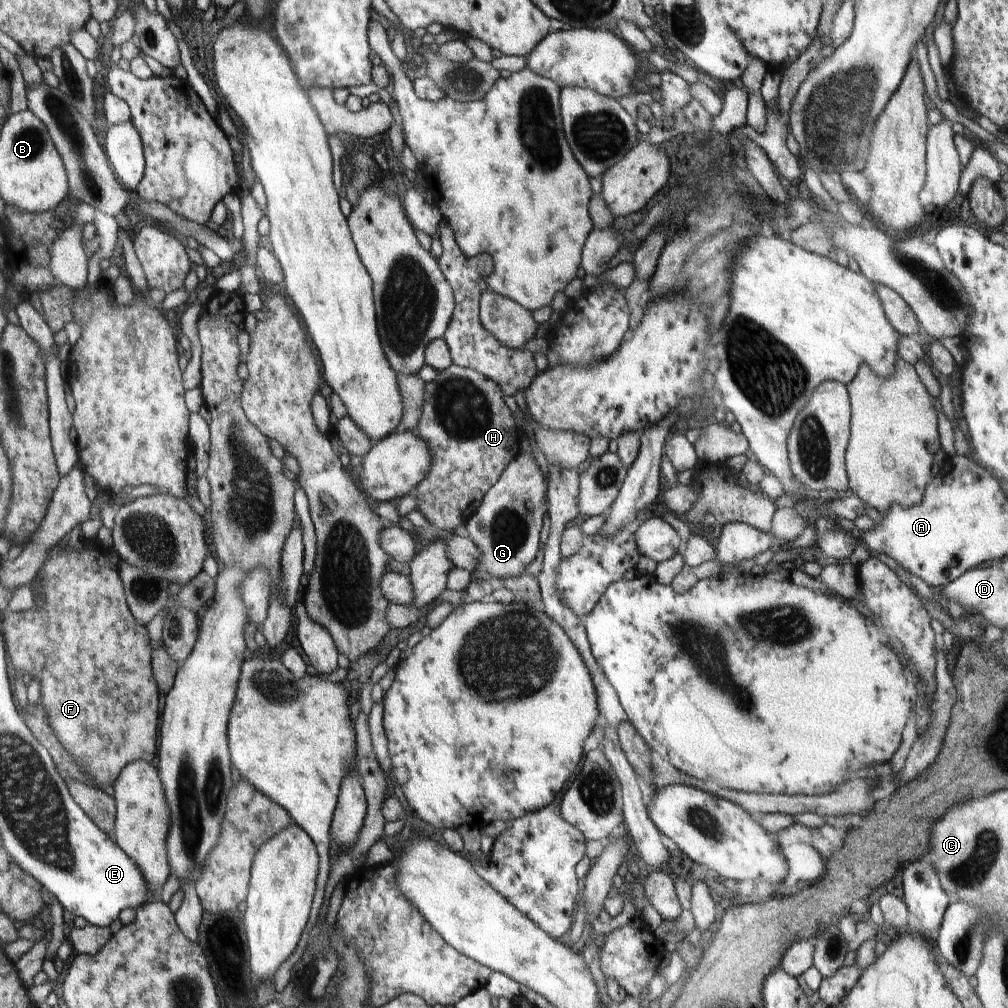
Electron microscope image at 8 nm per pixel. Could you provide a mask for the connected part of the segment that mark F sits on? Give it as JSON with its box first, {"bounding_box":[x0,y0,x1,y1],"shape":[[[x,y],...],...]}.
{"bounding_box":[1,539,161,790],"shape":[[[97,539],[90,541],[92,546],[88,547],[84,544],[83,551],[78,553],[70,551],[69,546],[62,551],[59,551],[58,545],[54,547],[49,552],[43,567],[37,575],[44,578],[44,586],[42,588],[44,592],[44,604],[42,604],[42,609],[39,608],[41,603],[37,602],[37,599],[34,597],[37,607],[35,610],[16,612],[6,611],[5,619],[1,626],[3,626],[2,628],[4,629],[3,638],[6,639],[6,652],[10,654],[10,660],[12,660],[15,670],[23,672],[23,675],[28,672],[28,674],[33,676],[33,679],[38,678],[38,680],[40,680],[40,702],[46,709],[49,722],[52,725],[53,731],[56,733],[60,744],[63,744],[63,747],[85,768],[85,771],[89,774],[89,777],[93,782],[93,786],[104,790],[106,786],[113,784],[121,773],[121,770],[127,764],[137,760],[155,763],[159,747],[159,724],[161,722],[161,717],[158,714],[160,695],[151,667],[151,640],[148,636],[147,628],[144,625],[138,624],[136,619],[132,616],[127,605],[127,598],[125,596],[122,581],[117,575],[118,571],[116,568],[112,568],[104,556],[104,551],[107,548],[104,548]]]}

